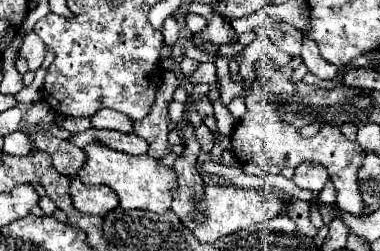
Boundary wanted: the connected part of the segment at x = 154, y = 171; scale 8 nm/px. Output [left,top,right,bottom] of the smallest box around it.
[78,142,174,214]

